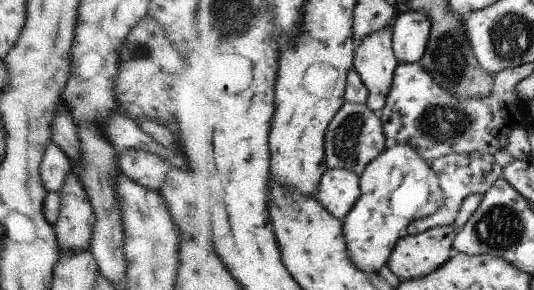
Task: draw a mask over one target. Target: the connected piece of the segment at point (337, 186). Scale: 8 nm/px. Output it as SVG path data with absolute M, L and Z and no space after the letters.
M330 168L318 198L335 217L348 217L363 198L361 176L350 169Z

